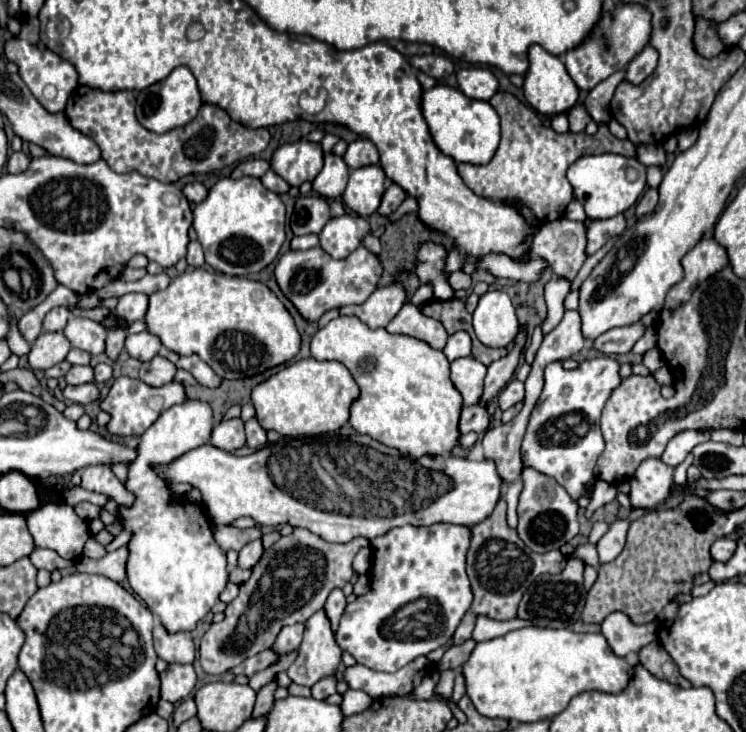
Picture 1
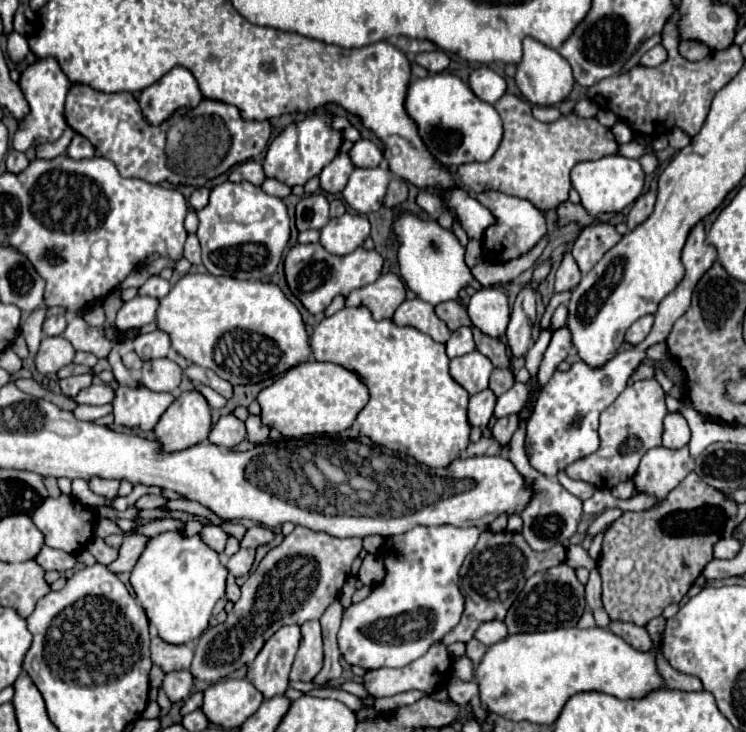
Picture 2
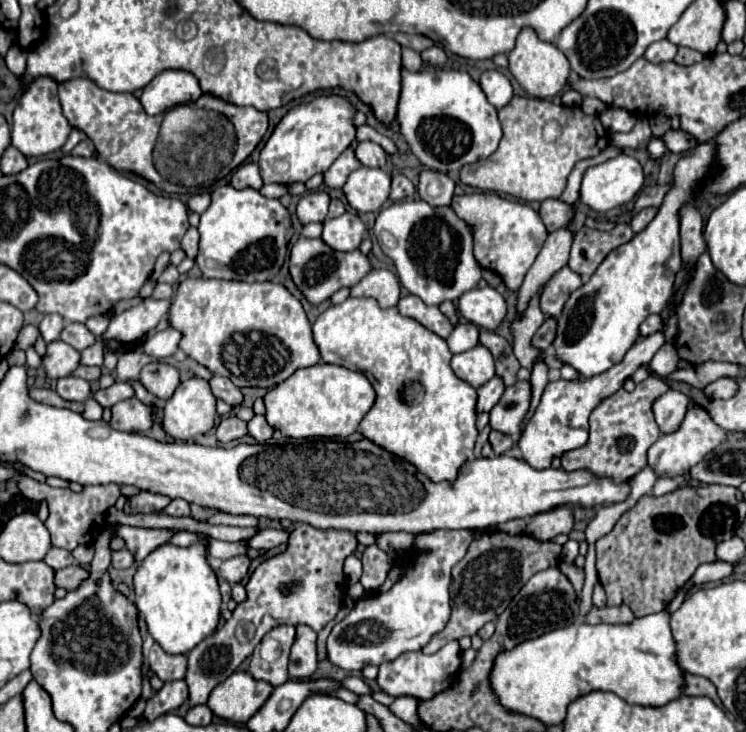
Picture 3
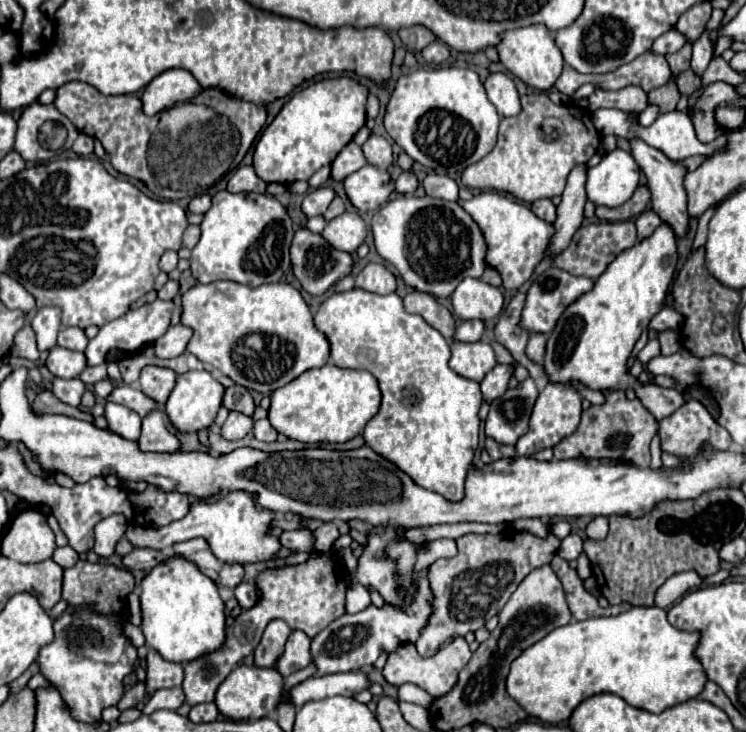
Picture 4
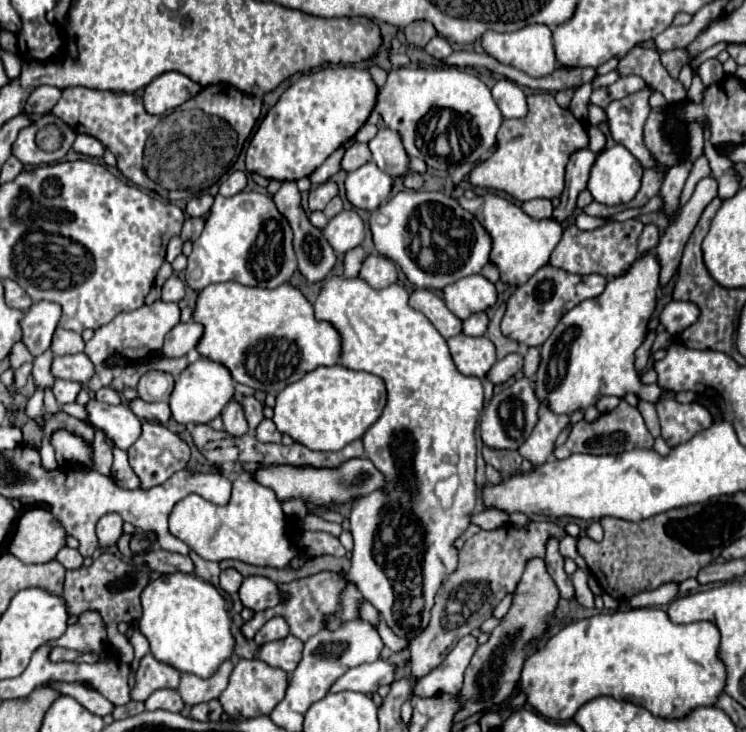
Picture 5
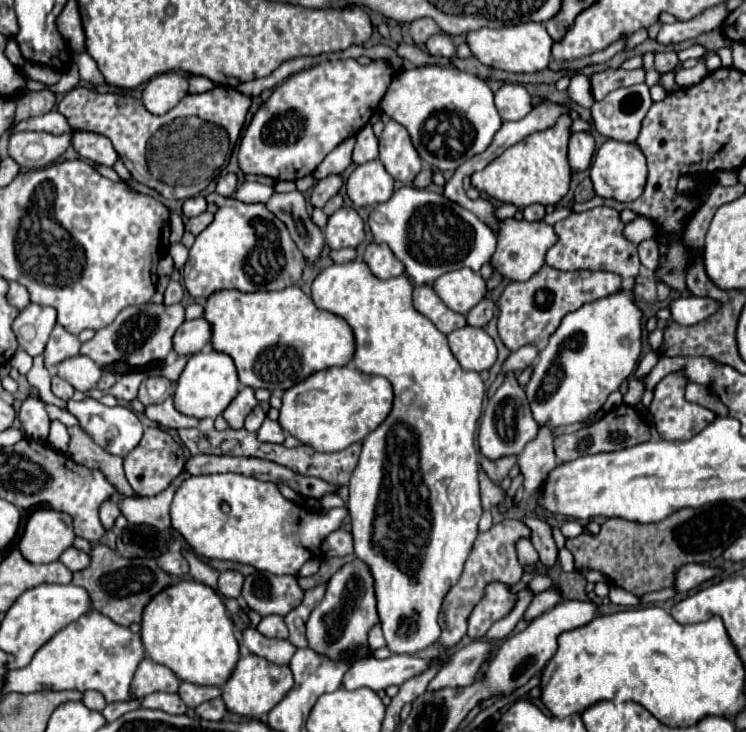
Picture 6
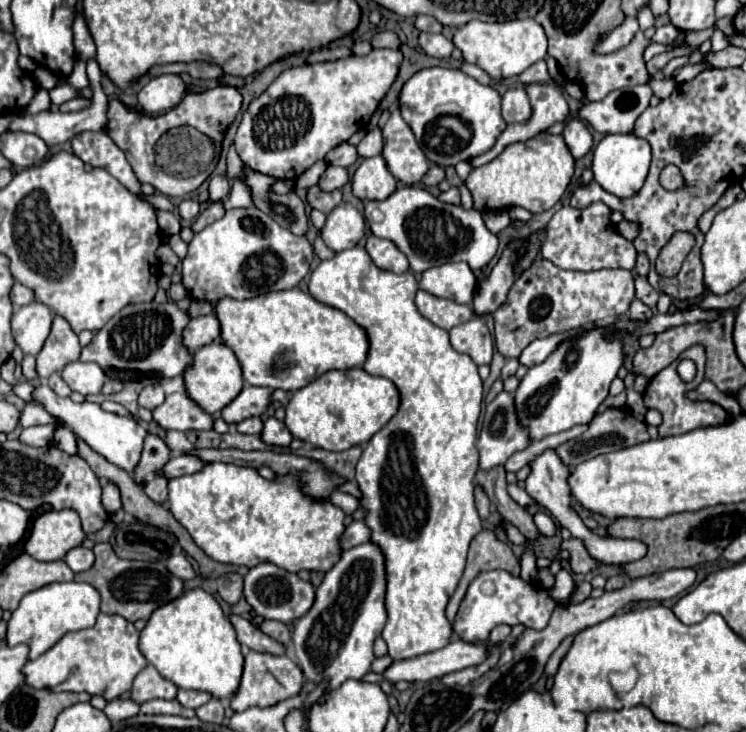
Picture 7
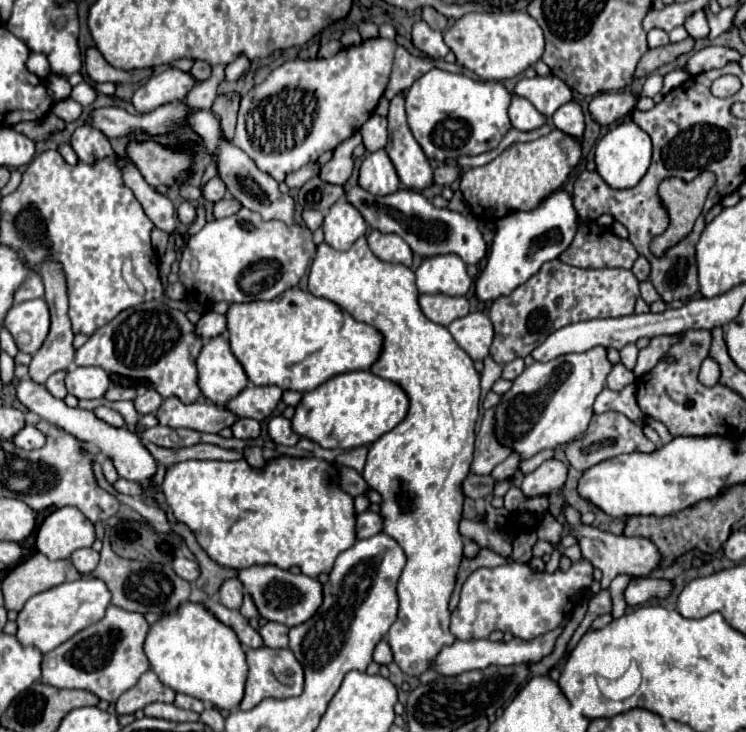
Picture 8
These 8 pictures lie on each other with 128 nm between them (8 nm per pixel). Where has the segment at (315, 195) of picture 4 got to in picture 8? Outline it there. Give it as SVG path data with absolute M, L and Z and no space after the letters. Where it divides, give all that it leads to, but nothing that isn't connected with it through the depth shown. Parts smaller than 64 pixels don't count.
M356 132L354 136L350 136L348 140L344 140L336 150L332 160L320 170L320 178L328 184L338 184L344 186L352 174L354 168L354 160L352 160L352 150L362 142L360 132Z

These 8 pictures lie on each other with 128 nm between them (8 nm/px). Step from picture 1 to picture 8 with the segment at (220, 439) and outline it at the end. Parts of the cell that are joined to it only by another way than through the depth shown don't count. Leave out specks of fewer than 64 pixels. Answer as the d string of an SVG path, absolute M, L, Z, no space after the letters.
M248 384L236 398L232 398L226 408L236 414L238 418L254 418L264 420L272 414L278 400L282 396L282 390L278 386L254 386Z

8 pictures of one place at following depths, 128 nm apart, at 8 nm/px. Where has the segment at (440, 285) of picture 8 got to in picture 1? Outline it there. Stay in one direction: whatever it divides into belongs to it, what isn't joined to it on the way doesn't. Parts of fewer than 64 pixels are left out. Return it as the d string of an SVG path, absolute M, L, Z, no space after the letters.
M494 290L480 298L474 310L474 330L488 348L506 348L516 340L520 322L506 292Z

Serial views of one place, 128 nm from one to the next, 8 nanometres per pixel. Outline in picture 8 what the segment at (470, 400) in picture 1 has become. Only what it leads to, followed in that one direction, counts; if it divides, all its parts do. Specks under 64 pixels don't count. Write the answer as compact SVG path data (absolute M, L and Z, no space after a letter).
M480 312L468 314L460 320L454 320L448 326L448 330L454 336L456 344L462 350L466 350L472 360L484 360L490 354L494 330L486 314L480 314Z

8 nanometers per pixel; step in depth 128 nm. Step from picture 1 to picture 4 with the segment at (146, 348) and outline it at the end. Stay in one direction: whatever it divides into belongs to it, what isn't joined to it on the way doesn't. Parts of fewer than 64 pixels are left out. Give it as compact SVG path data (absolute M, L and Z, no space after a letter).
M182 324L170 326L170 328L166 330L166 334L160 336L160 338L152 344L154 354L156 354L158 358L176 358L176 356L184 354L186 344L188 344L190 338L192 338L192 330L190 330L188 326L182 326Z

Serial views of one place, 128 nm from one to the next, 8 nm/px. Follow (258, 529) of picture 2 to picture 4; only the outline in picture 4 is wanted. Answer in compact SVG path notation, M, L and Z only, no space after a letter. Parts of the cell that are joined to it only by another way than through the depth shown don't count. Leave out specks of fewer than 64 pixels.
M292 530L280 534L280 544L288 550L310 552L312 550L312 532L310 530Z

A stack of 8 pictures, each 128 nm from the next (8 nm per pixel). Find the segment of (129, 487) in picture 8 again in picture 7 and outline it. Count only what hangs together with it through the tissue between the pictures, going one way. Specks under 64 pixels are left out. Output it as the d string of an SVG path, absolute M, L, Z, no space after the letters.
M178 454L178 456L172 456L172 460L164 466L164 472L168 472L168 478L176 478L184 474L196 474L204 470L206 464L208 462L204 462L194 454Z

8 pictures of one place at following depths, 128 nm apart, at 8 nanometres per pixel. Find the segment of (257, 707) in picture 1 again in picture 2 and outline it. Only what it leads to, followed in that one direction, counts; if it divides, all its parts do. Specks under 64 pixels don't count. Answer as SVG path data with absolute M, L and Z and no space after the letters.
M282 626L260 650L248 668L248 680L262 692L264 700L284 694L292 660L300 646L300 626Z

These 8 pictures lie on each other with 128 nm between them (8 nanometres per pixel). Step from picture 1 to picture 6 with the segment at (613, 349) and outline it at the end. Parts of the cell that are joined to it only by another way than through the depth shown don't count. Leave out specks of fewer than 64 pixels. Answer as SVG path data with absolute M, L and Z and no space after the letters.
M684 296L684 298L676 298L670 304L670 314L672 314L670 320L682 326L694 326L700 320L714 314L716 310L718 310L718 304L712 298Z

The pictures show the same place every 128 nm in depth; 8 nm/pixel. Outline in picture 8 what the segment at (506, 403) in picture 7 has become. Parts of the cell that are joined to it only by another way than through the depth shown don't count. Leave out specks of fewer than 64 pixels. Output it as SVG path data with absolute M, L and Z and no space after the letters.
M494 408L486 410L482 418L480 432L476 434L476 450L472 462L472 474L490 474L496 464L504 462L510 456L510 448L500 444L496 438L496 418Z

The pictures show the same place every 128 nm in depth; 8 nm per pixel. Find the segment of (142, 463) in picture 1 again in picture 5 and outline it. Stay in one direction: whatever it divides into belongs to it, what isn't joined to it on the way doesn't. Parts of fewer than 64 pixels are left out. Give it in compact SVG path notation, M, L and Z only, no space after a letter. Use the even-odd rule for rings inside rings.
M200 358L192 366L188 366L176 380L174 392L170 396L172 418L184 426L186 424L208 424L222 412L222 408L232 400L232 396L234 396L234 384L232 384L230 372L222 364ZM176 572L156 578L142 592L142 618L138 628L148 638L150 652L156 660L172 664L180 672L190 672L200 678L212 676L234 652L230 624L226 602L220 592L194 574Z

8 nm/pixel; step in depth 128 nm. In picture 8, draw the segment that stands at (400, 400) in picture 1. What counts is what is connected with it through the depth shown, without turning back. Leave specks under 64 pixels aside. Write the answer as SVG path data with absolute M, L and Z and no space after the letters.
M364 236L358 238L354 246L346 252L338 252L328 244L320 244L316 250L314 264L310 268L308 290L318 298L326 298L338 304L354 320L370 324L382 334L382 352L370 370L376 376L388 378L402 386L410 400L406 418L370 446L362 478L372 490L382 496L382 532L394 538L406 554L406 566L396 584L396 594L400 602L398 620L390 626L386 642L394 652L394 662L406 674L420 676L424 670L428 670L428 662L436 658L442 646L448 646L456 640L456 636L450 632L448 600L452 596L458 566L464 556L464 538L458 526L464 508L462 482L470 474L474 454L474 426L480 406L480 374L476 372L472 358L454 342L450 332L422 314L418 306L418 288L414 272L402 264L378 260L370 252Z

